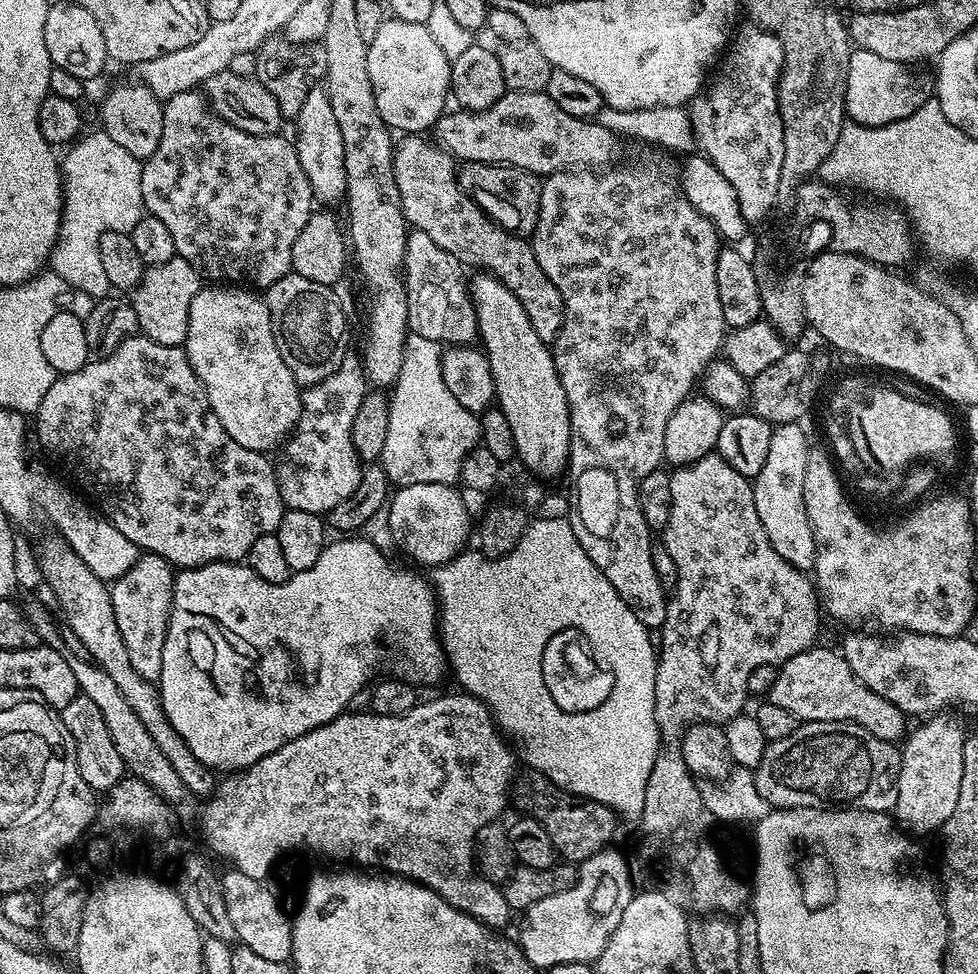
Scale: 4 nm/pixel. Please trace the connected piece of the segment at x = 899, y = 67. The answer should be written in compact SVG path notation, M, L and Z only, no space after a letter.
M853 49L850 69L847 71L846 102L847 117L856 124L888 125L890 122L908 118L930 98L931 79L915 73L909 65L879 57L870 51Z

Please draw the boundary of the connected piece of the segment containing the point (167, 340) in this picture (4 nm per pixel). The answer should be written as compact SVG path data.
M178 255L172 256L170 262L151 265L130 296L139 331L162 346L181 347L188 333L190 302L194 302L194 294L198 294L201 286L200 273Z

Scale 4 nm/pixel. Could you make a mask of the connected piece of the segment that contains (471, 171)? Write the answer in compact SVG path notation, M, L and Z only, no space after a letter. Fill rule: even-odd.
M469 160L459 165L458 179L460 189L472 197L495 224L500 224L515 236L531 237L540 213L541 177L521 168L509 168L506 164L483 164Z

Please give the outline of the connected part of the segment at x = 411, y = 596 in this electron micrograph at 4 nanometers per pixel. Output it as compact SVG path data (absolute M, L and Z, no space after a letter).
M365 538L336 539L340 540L333 544L332 541L325 543L322 554L318 554L318 562L314 562L310 570L293 572L285 584L271 584L258 578L258 574L254 574L254 570L244 562L203 564L201 568L185 568L175 573L172 582L172 609L164 635L162 670L158 681L162 710L165 711L170 726L193 751L194 757L214 773L240 772L266 758L266 754L274 754L274 750L286 746L286 742L341 715L347 709L350 698L377 675L375 672L379 670L380 664L392 668L391 675L395 679L407 680L417 686L436 684L443 678L444 672L446 674L446 657L441 644L441 633L438 631L438 601L431 583L423 575L420 577L408 568L395 568L388 564L388 556Z

